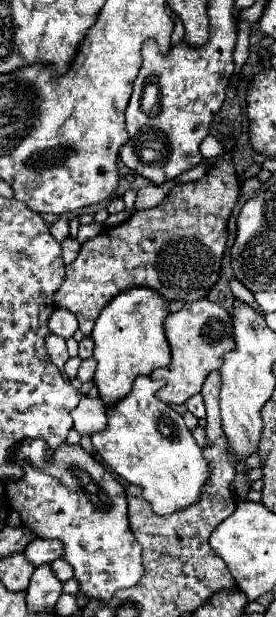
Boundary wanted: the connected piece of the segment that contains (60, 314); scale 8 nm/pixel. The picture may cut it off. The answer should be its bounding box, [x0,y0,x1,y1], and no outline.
[48,309,78,339]

